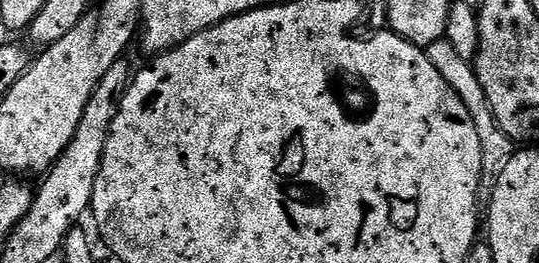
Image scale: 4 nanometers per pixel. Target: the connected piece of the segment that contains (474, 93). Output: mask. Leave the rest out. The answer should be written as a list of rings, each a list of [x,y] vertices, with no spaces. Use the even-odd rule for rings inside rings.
[[[444,40],[431,44],[427,48],[427,53],[431,64],[435,64],[435,68],[439,68],[439,76],[443,76],[443,80],[447,80],[447,84],[451,84],[451,88],[455,88],[459,100],[463,100],[463,104],[467,104],[467,112],[471,112],[471,120],[475,120],[475,132],[479,132],[479,144],[483,148],[481,187],[477,201],[487,204],[491,200],[491,196],[495,196],[495,184],[499,184],[499,176],[503,176],[503,168],[507,168],[507,164],[514,156],[515,143],[512,138],[507,136],[507,132],[503,132],[499,128],[491,104],[487,100],[487,92],[483,92],[483,84],[479,84],[477,71],[471,63],[463,60],[463,56],[459,56],[459,52],[455,52],[454,46]]]

